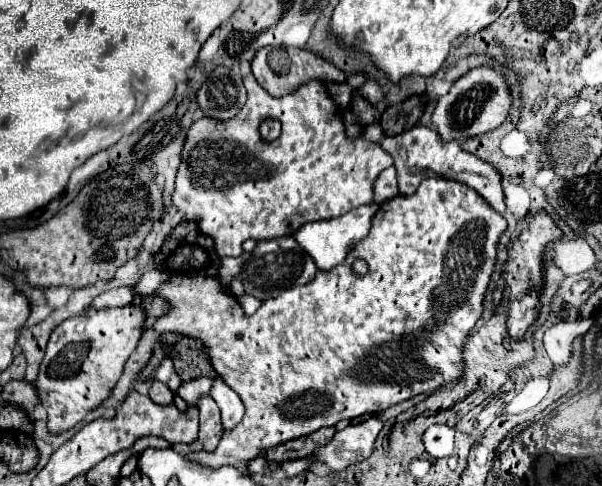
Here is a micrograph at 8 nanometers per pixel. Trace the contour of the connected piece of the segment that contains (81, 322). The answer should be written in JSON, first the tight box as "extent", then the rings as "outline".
{"extent":[36,304,144,434],"outline":[[[128,304],[122,308],[90,310],[82,316],[68,318],[52,332],[36,380],[38,398],[48,412],[48,430],[52,434],[74,428],[108,398],[144,328],[144,310]]]}

